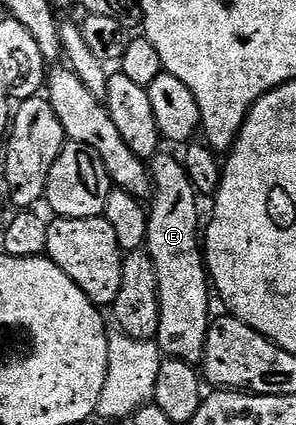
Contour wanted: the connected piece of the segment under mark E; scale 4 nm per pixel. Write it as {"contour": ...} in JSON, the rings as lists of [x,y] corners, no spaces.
{"contour":[[[160,153],[150,160],[149,183],[153,190],[149,195],[151,207],[149,203],[145,250],[153,261],[157,285],[161,289],[161,330],[157,342],[166,358],[199,365],[203,362],[207,328],[212,318],[207,308],[209,276],[201,250],[201,199],[189,181],[187,170],[176,156],[174,159],[171,155]]]}

